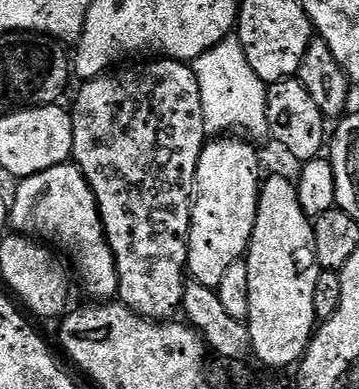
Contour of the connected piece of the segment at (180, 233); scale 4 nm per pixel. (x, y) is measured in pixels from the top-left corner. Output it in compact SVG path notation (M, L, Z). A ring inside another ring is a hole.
M154 58L148 64L136 64L132 68L107 70L95 80L87 80L81 85L78 97L74 100L74 108L70 112L72 122L72 160L83 175L90 181L90 190L94 195L94 203L98 205L98 218L102 227L102 235L111 255L114 256L114 270L118 275L116 296L121 303L133 310L135 316L144 316L148 320L161 321L173 308L177 309L182 301L184 279L182 272L187 271L186 242L190 234L190 206L194 175L198 169L198 159L204 147L208 133L202 127L202 103L200 102L200 86L193 67L180 60Z

